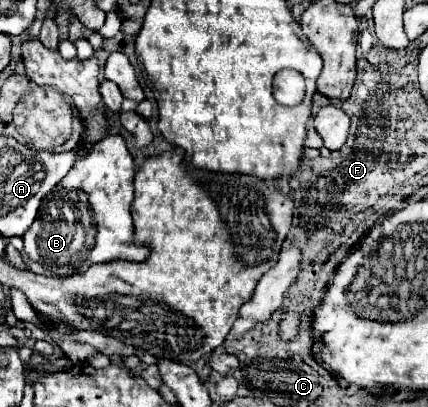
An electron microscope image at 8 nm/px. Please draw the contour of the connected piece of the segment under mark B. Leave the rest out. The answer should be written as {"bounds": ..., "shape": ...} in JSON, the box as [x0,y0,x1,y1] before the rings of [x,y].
{"bounds":[22,135,150,277],"shape":[[[106,135],[90,153],[74,163],[74,169],[42,201],[38,221],[22,235],[24,255],[40,263],[50,275],[70,277],[84,273],[94,263],[116,259],[142,263],[150,257],[148,243],[136,243],[132,223],[134,161],[120,135]]]}

